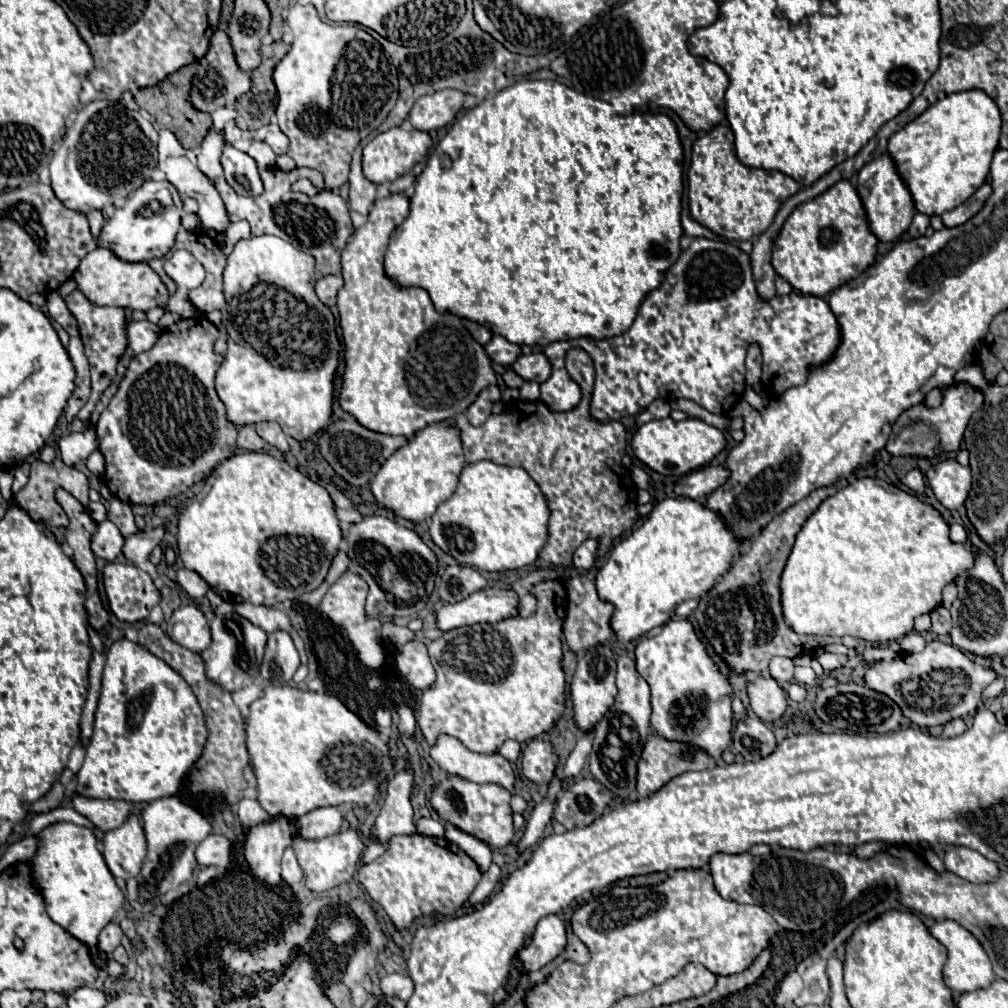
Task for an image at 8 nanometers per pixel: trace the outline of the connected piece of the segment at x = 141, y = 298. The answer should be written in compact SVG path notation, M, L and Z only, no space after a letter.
M96 248L84 260L80 260L74 270L76 288L94 304L94 306L118 306L128 310L150 310L156 306L164 306L168 300L168 290L164 288L158 274L148 264L124 264L116 260L108 248Z

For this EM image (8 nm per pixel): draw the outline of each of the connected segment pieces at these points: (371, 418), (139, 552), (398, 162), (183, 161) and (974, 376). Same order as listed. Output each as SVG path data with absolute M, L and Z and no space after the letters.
M390 194L376 200L368 214L368 222L354 230L350 242L340 254L344 286L340 288L336 302L344 338L344 374L338 396L340 408L352 414L364 428L388 436L412 436L428 424L452 420L476 400L482 388L496 384L496 376L484 348L478 342L474 346L474 338L468 334L460 318L452 314L438 314L426 290L400 288L384 274L382 262L390 234L406 216L408 198L402 194Z
M150 528L148 532L142 530L142 532L128 536L124 540L124 548L122 548L124 558L136 566L142 566L144 562L148 562L146 556L150 556L152 548L158 546L162 536L164 536L164 528Z
M390 128L388 132L378 134L370 144L364 146L362 152L362 172L364 176L374 184L394 182L396 178L404 176L414 164L424 160L428 154L428 148L432 146L432 138L422 130L404 130L404 128Z
M168 156L158 162L158 168L166 174L166 180L180 192L180 196L188 196L198 202L204 228L224 232L228 226L226 208L214 184L186 156Z
M968 364L968 366L960 368L954 378L956 378L956 382L968 382L974 388L980 388L980 390L986 390L990 386L990 382L986 380L984 370L982 370L980 364Z

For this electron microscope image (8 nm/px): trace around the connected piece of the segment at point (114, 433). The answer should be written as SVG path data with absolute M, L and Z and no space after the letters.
M184 318L164 328L150 350L132 358L116 394L100 414L96 436L106 458L104 482L122 502L154 504L182 494L204 478L204 468L208 476L218 462L236 452L238 432L224 420L224 404L220 404L214 390L214 374L222 358L214 354L214 338L208 330L216 330L216 326L206 318Z

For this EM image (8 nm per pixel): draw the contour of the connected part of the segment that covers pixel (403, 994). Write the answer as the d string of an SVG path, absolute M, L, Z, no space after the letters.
M388 974L380 980L380 990L384 996L394 996L394 998L400 998L400 1000L408 1000L414 992L414 984L408 976L402 976L402 974Z

